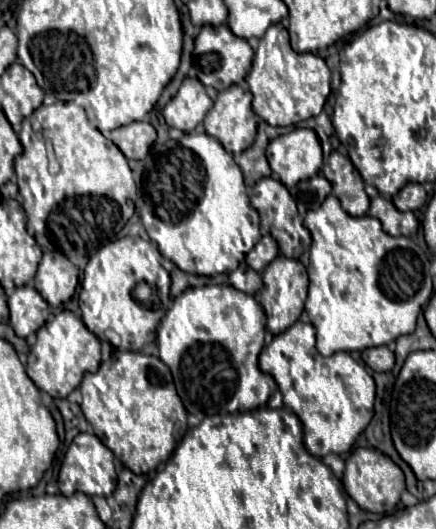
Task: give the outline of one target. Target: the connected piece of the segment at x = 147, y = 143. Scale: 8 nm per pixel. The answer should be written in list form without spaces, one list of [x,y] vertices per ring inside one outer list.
[[[131,122],[111,130],[109,140],[125,154],[125,158],[143,160],[149,154],[157,134],[149,122]]]

